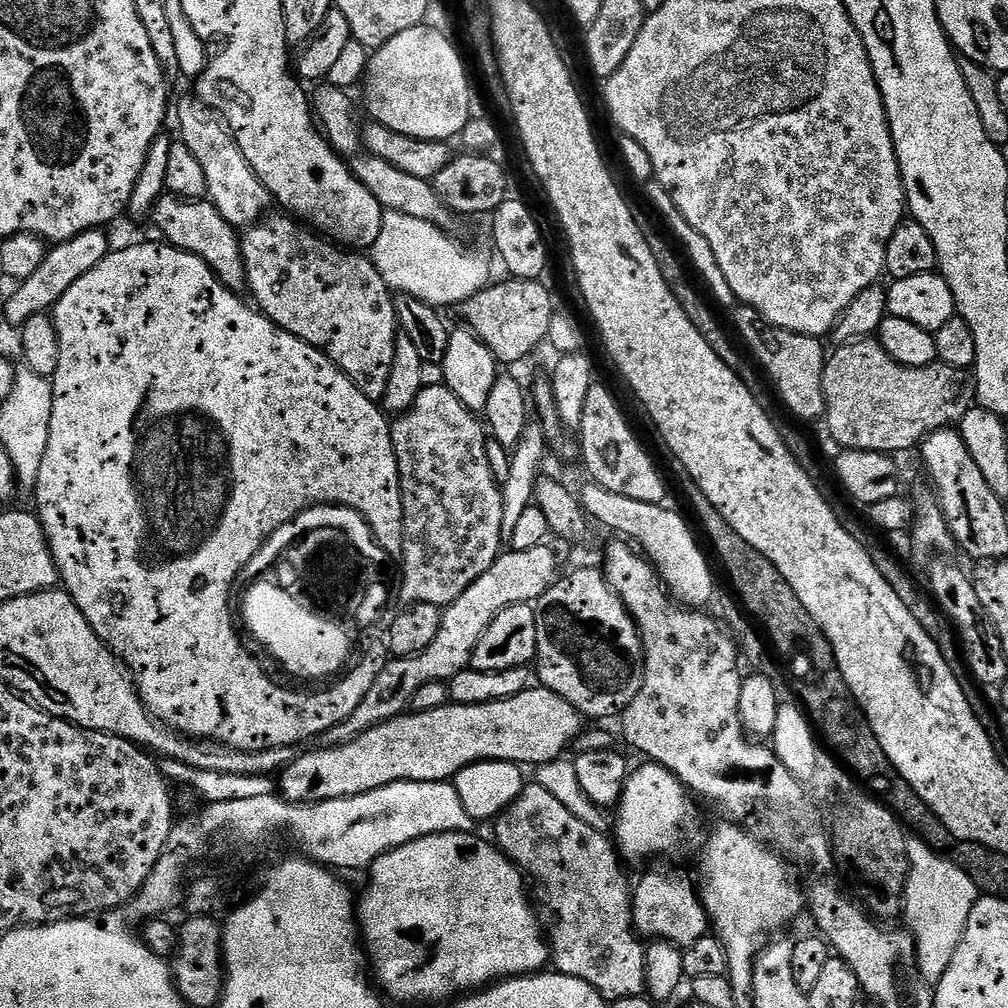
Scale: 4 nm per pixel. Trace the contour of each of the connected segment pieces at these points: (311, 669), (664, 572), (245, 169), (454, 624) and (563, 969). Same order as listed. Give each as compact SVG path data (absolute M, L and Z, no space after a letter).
M261 578L247 588L242 602L242 616L248 626L249 635L257 639L265 651L276 659L279 667L298 678L318 680L332 674L337 675L346 665L350 652L347 632L332 620L328 620L302 604L289 589L278 585L273 579Z
M591 482L585 484L585 488L578 492L585 513L595 523L597 520L602 527L609 528L612 534L639 541L643 555L656 569L673 600L689 610L707 609L716 592L716 584L712 581L712 568L687 522L664 504L634 502L634 498L622 498L622 494L614 494L614 490L606 490Z
M196 94L182 97L177 104L175 101L174 120L175 116L177 122L180 123L179 143L186 145L190 154L194 154L194 158L198 158L198 162L202 162L202 170L206 170L207 199L216 207L218 214L222 214L222 218L226 218L226 222L230 222L237 230L244 230L259 223L265 213L269 211L267 208L273 207L273 198L266 190L264 183L258 178L258 174L254 174L250 162L246 162L246 154L242 154L242 150L235 138L232 137L232 131L228 129L228 124L223 116L219 112L215 112L206 101L200 100Z
M543 543L534 546L534 550L508 550L500 555L494 566L490 566L490 570L486 570L486 574L482 574L482 578L478 578L478 582L474 582L466 594L443 609L444 617L438 638L434 638L434 642L430 642L430 646L426 646L426 650L417 656L389 659L382 674L374 678L374 686L370 686L366 698L362 698L358 710L354 710L354 714L350 714L350 718L338 726L326 730L322 737L323 743L329 748L345 744L376 724L405 715L411 709L414 694L418 694L426 682L453 680L462 669L469 667L478 646L478 638L486 634L486 626L490 626L490 622L494 622L502 610L515 604L532 604L551 584L556 583L556 552L548 547L547 543Z
M538 782L525 783L522 794L496 817L494 827L496 847L530 881L539 915L546 925L551 967L563 976L590 982L600 997L609 1002L644 996L645 945L632 926L633 889L620 865L622 856L617 845L605 833L594 830L594 826L586 826L582 818L574 818L574 814Z

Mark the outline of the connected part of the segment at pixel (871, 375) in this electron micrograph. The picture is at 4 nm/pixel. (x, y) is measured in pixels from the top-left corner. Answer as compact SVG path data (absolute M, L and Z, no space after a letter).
M879 339L853 340L839 345L837 352L824 361L822 390L824 391L823 423L828 423L832 440L844 450L897 454L917 447L932 432L959 425L960 419L977 403L976 382L967 368L955 368L934 363L921 368L902 366L886 354Z

